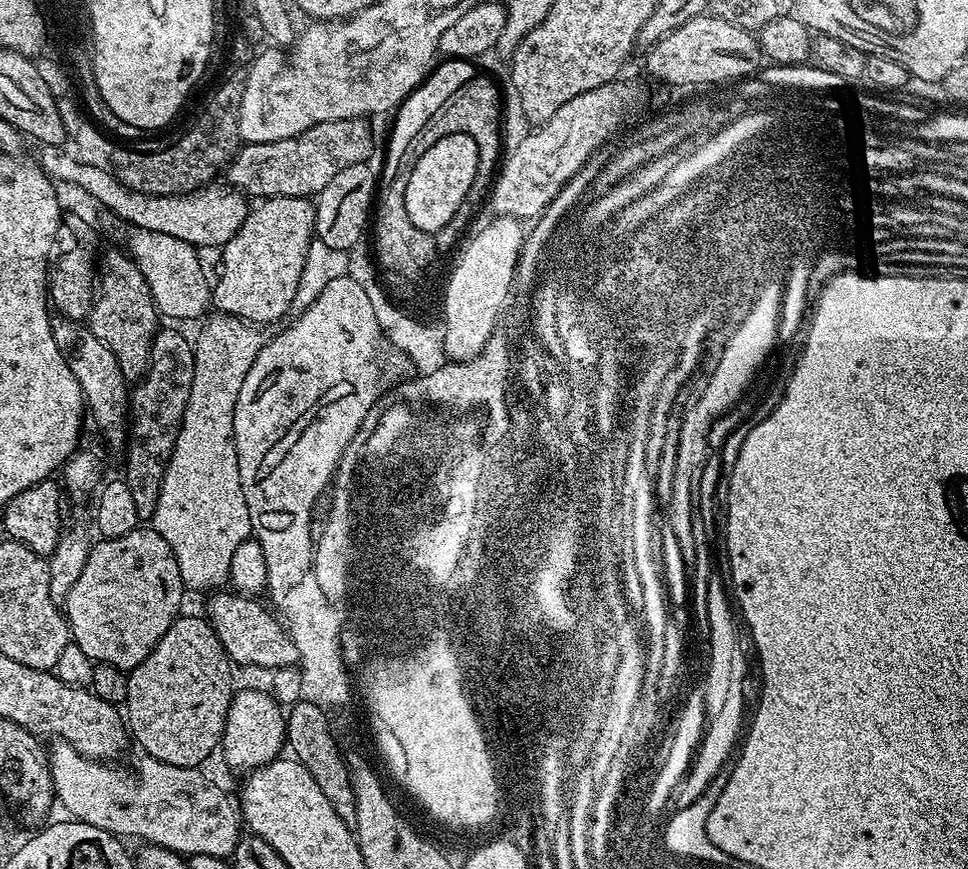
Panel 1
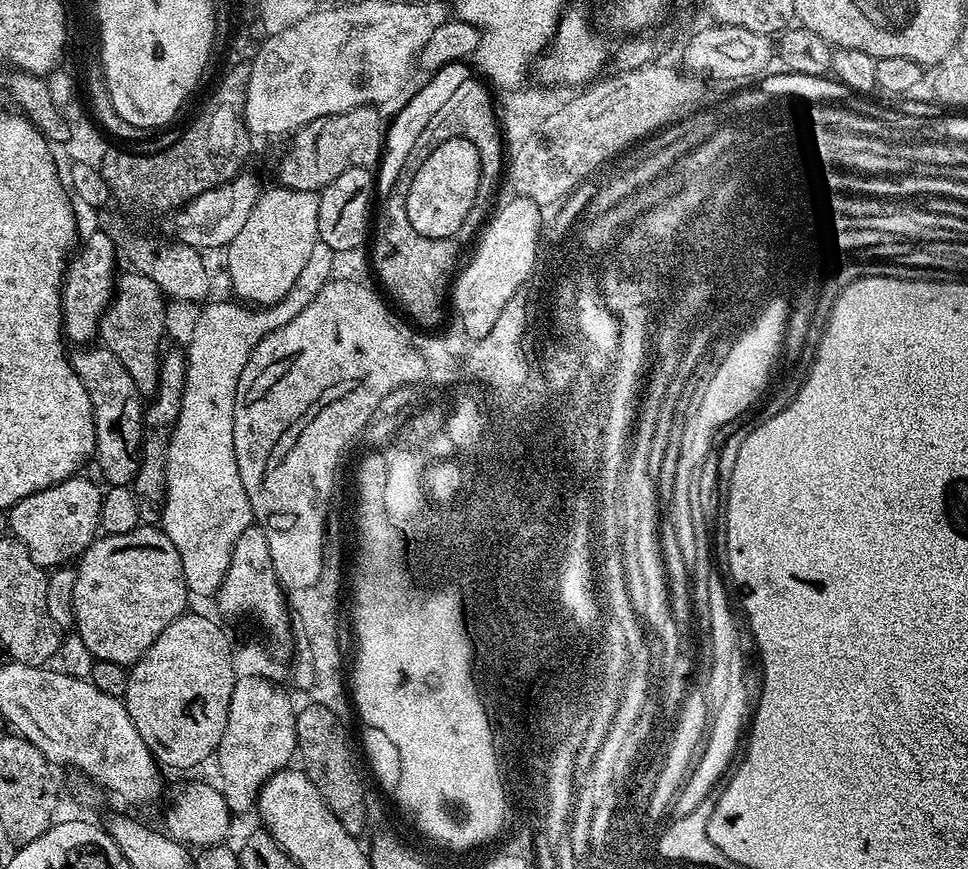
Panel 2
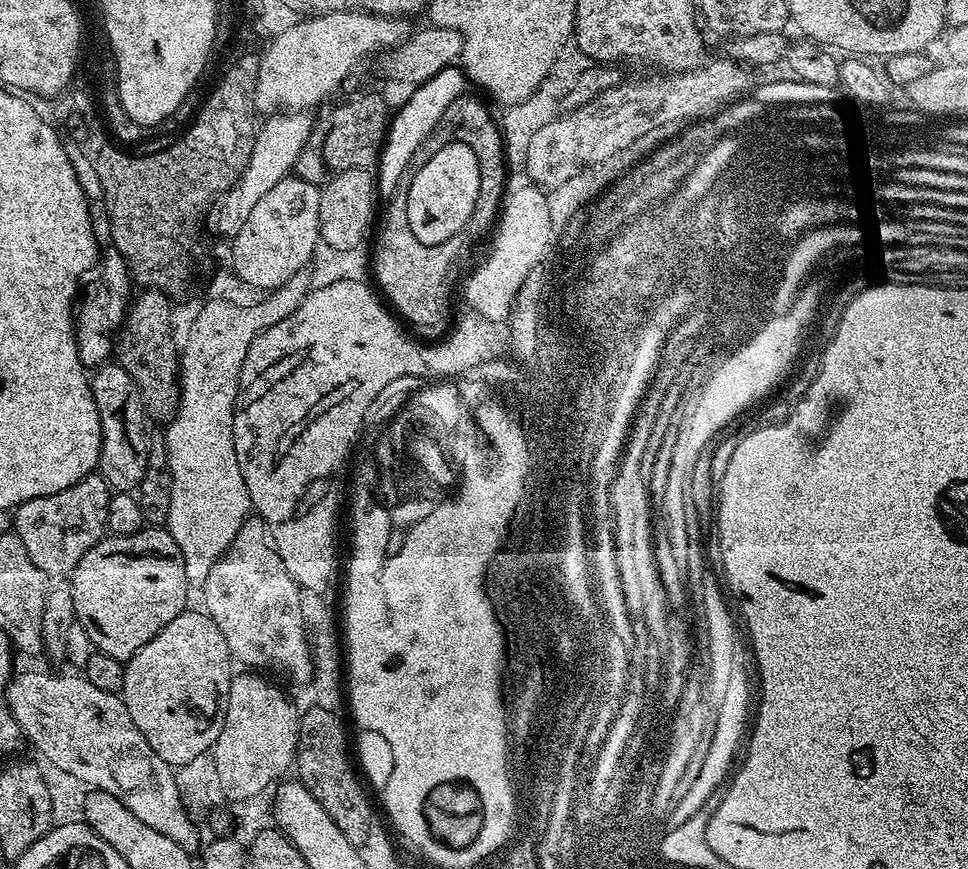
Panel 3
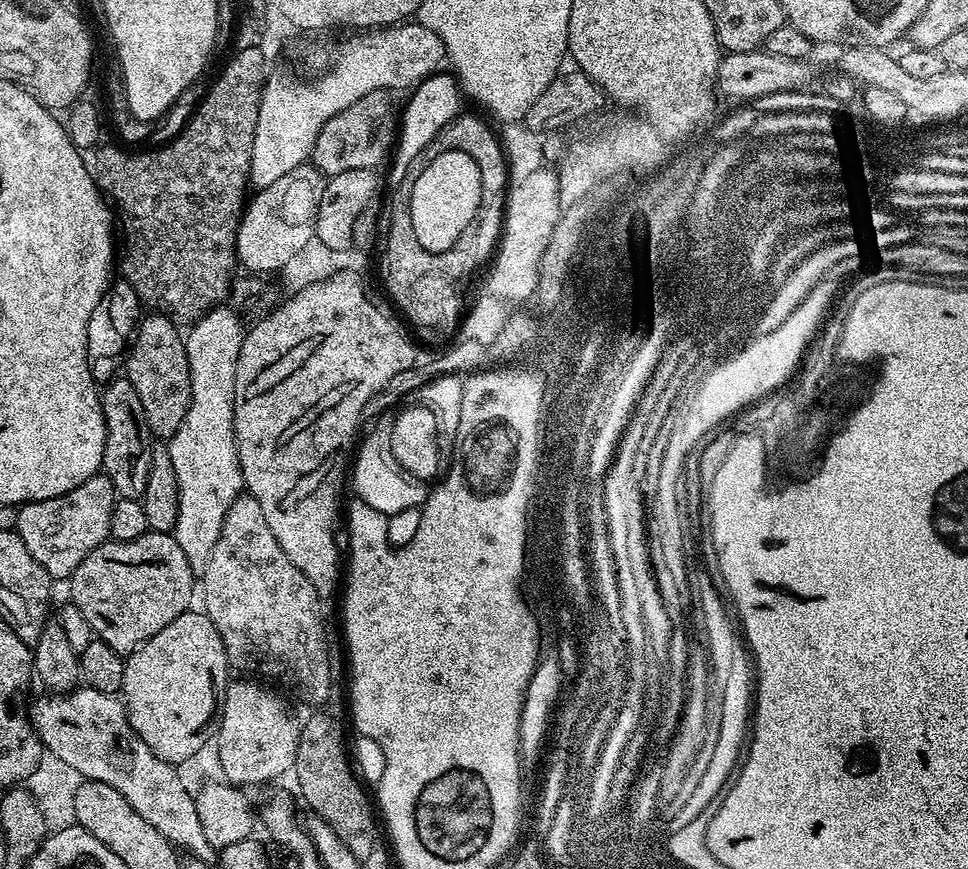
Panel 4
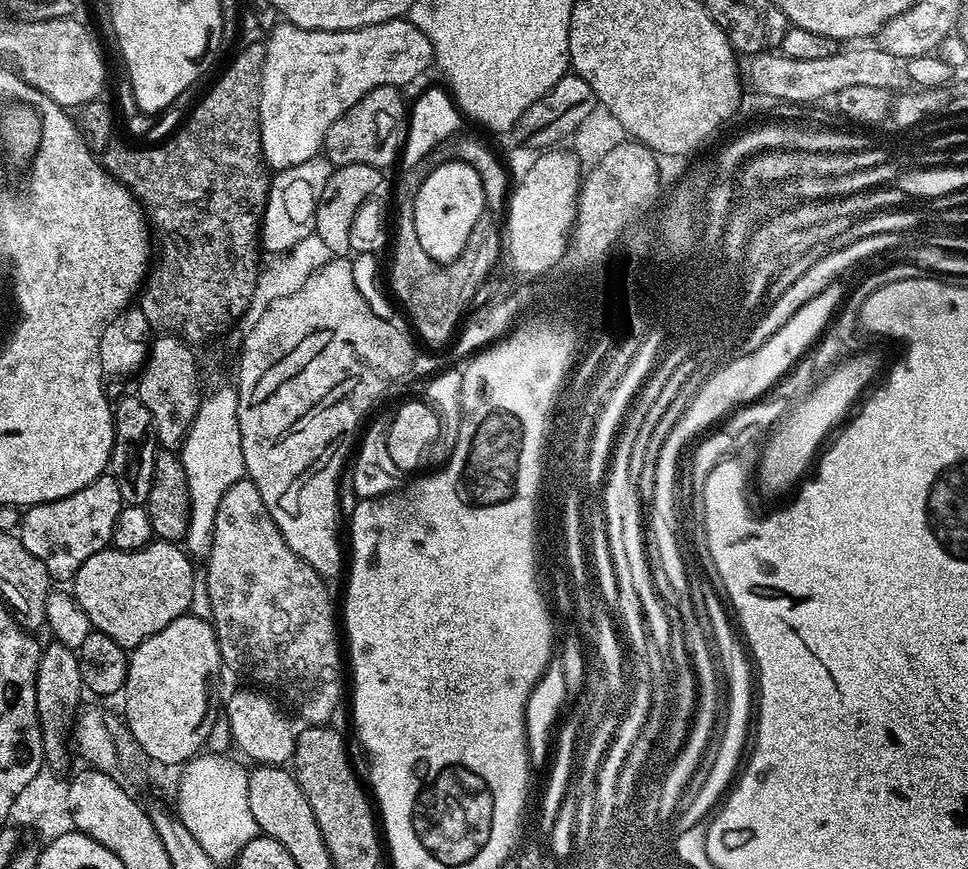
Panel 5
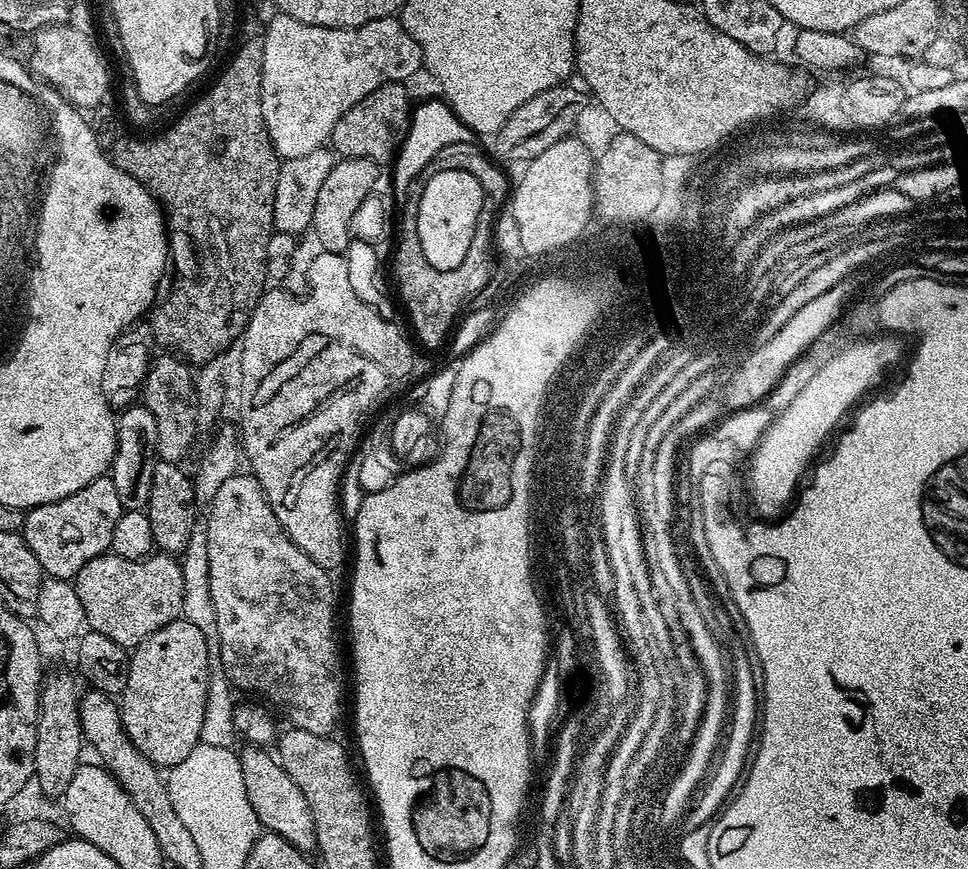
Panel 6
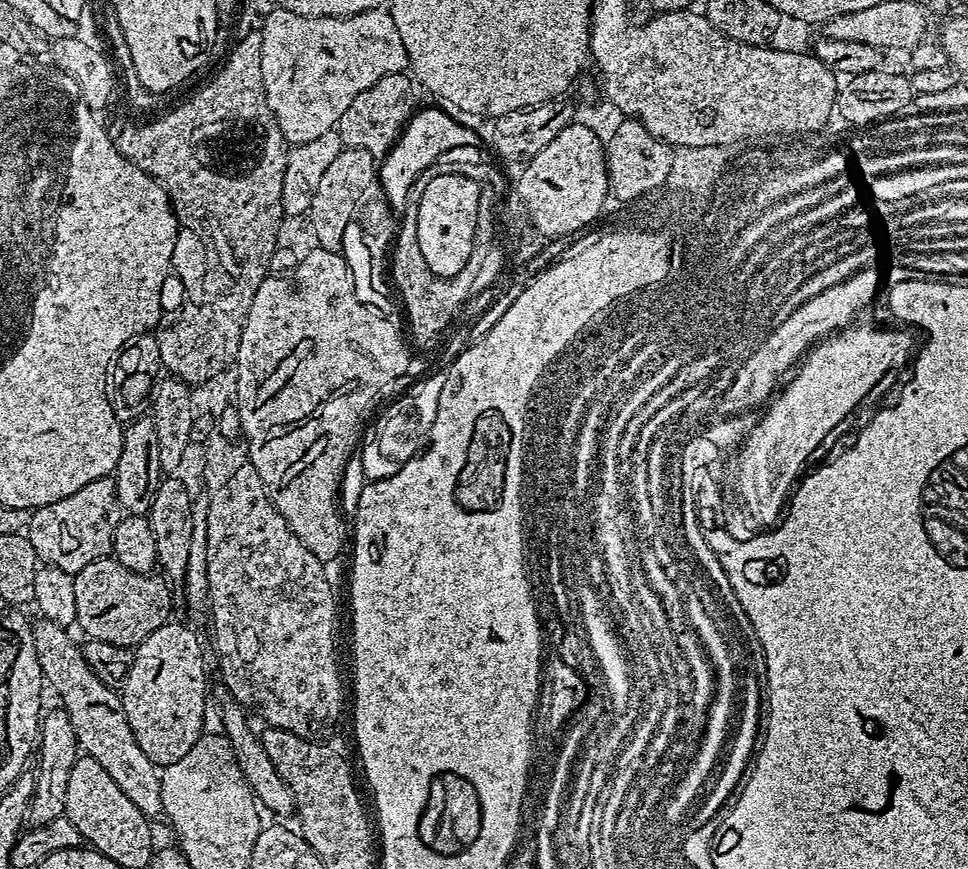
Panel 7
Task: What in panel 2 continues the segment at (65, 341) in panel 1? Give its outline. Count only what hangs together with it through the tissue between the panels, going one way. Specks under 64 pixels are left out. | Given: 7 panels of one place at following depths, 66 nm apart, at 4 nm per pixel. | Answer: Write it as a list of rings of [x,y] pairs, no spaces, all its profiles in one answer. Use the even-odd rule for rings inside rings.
[[[103,346],[77,347],[70,359],[74,374],[78,374],[90,398],[96,431],[94,464],[100,467],[104,475],[103,483],[113,488],[131,485],[132,479],[138,474],[144,433],[145,405],[138,386],[134,386],[134,378],[130,378],[126,366],[122,366],[122,362],[118,362],[118,358],[114,358],[114,354],[110,354],[110,350]]]

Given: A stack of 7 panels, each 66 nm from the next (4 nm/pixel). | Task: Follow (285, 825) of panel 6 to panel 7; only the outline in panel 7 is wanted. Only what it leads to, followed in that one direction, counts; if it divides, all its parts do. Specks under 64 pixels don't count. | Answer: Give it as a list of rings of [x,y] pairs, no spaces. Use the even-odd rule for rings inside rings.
[[[223,682],[217,683],[217,688],[215,685],[214,703],[221,710],[224,726],[223,735],[227,736],[228,741],[231,742],[236,761],[244,775],[244,781],[251,788],[253,797],[258,801],[259,807],[261,809],[269,808],[270,811],[277,812],[280,816],[286,815],[287,812],[291,813],[294,808],[292,787],[284,781],[282,774],[278,774],[270,754],[266,754],[264,743],[260,741],[257,729],[252,729],[252,724],[248,721],[249,713],[244,705],[239,704],[232,697],[232,692]]]

